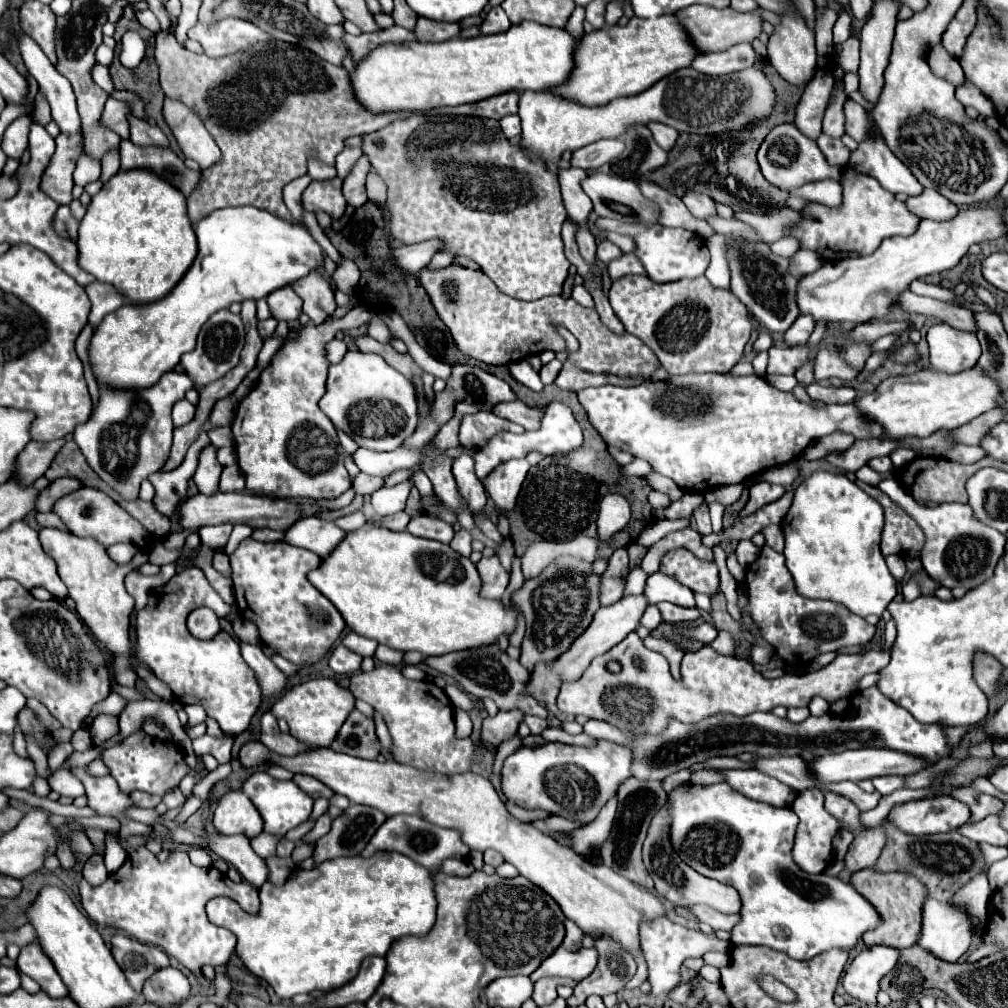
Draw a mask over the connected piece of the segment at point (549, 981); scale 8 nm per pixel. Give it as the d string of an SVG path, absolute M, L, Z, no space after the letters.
M545 977L534 983L534 991L531 999L539 1006L544 1006L556 999L556 987L559 985L567 985L574 988L578 984L577 981L571 979L561 979L556 977Z

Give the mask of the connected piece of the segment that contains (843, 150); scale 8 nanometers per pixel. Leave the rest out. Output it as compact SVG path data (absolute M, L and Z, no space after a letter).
M820 135L820 139L816 143L824 151L824 157L826 157L828 163L832 163L832 165L848 163L850 149L840 139L834 139L834 137L828 137L828 135Z

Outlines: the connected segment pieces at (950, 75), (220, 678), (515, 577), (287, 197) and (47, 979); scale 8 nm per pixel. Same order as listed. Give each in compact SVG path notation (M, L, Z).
M942 45L930 49L928 63L930 63L932 71L934 71L938 77L948 79L950 83L960 85L960 83L964 81L964 71L962 71L960 63L958 63L954 57L950 57Z
M188 567L178 571L164 587L150 593L150 603L136 613L136 657L164 681L182 703L198 703L208 717L216 719L224 733L240 735L250 727L250 719L260 705L260 687L254 671L240 655L240 645L228 633L218 633L210 641L194 639L186 629L186 617L194 607L232 609L210 587L202 569Z
M515 556L512 562L512 568L510 573L510 581L508 587L506 588L504 594L501 597L502 603L509 606L511 604L510 595L516 590L519 589L525 581L525 577L521 569L520 558Z
M302 175L302 177L294 179L294 181L290 181L290 185L286 185L284 191L282 191L284 203L286 203L286 207L292 211L292 217L294 217L296 221L302 219L302 201L300 201L300 199L302 199L302 191L308 187L310 181L312 181L312 179L310 179L308 175Z
M30 943L22 947L18 955L18 969L28 977L32 977L40 985L40 989L50 997L68 995L68 989L62 983L56 967L52 967L50 959L46 959L46 953L42 951L42 947L38 947L38 943Z

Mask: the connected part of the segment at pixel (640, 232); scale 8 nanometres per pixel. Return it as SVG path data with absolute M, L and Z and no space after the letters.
M596 219L594 225L602 231L616 231L616 233L630 235L636 241L636 251L634 251L636 257L646 267L648 277L654 279L656 283L670 283L682 277L688 277L688 279L700 277L704 275L710 263L710 253L708 253L706 243L686 229L670 229L664 225L652 225L652 227L626 225L626 223L614 223L612 219Z

